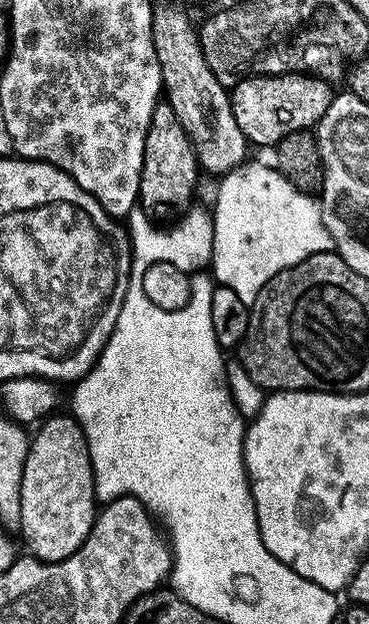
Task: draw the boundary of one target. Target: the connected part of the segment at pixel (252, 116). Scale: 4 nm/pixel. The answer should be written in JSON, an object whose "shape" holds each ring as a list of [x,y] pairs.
{"shape":[[[255,76],[252,80],[245,80],[231,92],[235,122],[239,122],[239,130],[248,138],[250,145],[272,149],[282,144],[287,137],[296,132],[308,132],[316,129],[317,123],[327,114],[335,95],[334,89],[326,80],[319,80],[315,76]]]}

